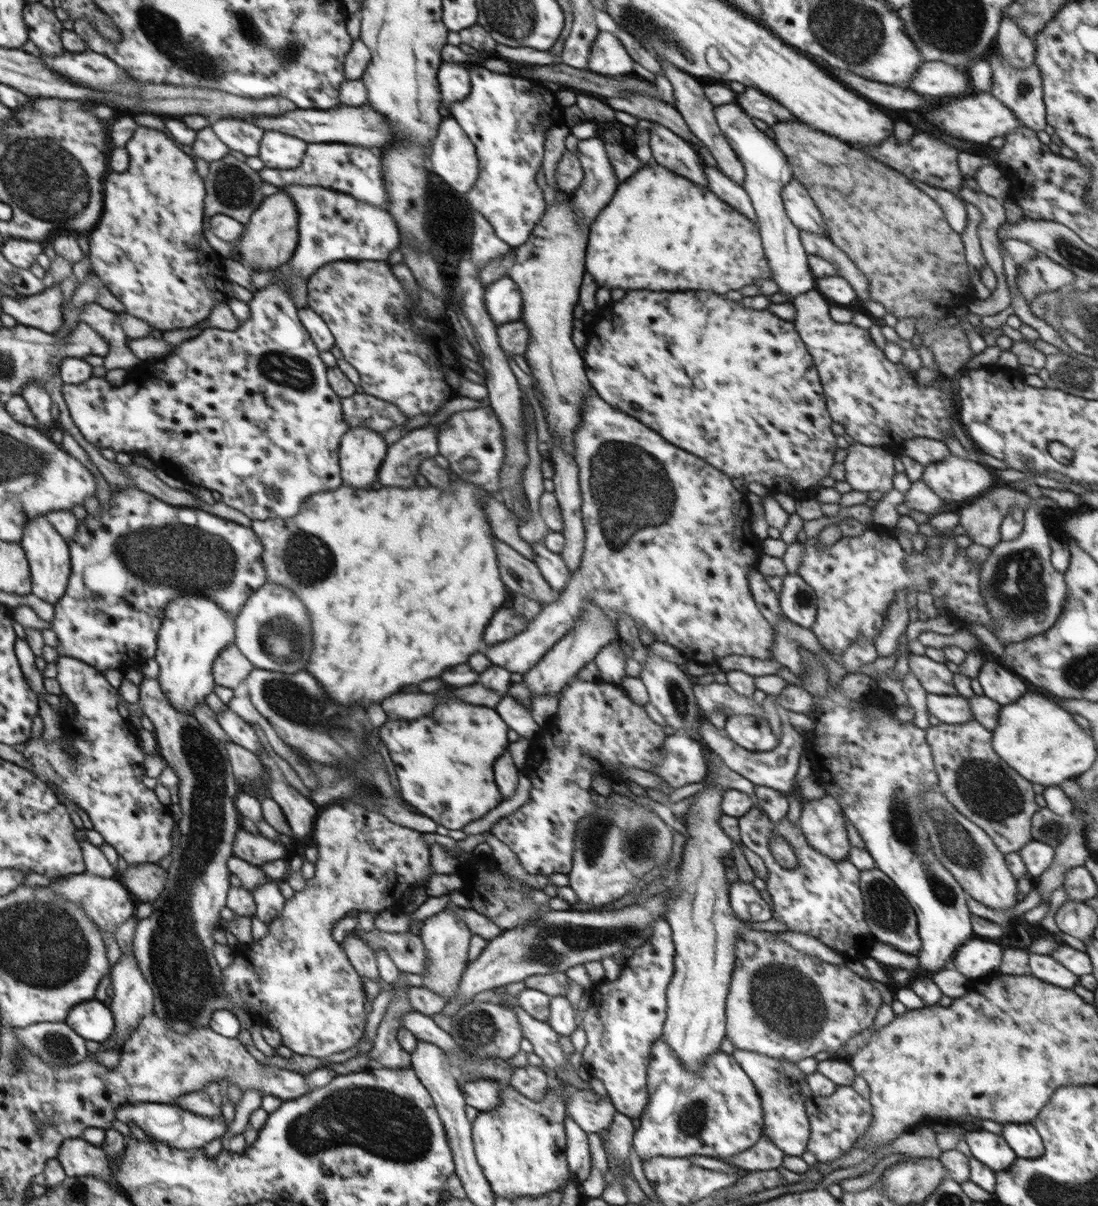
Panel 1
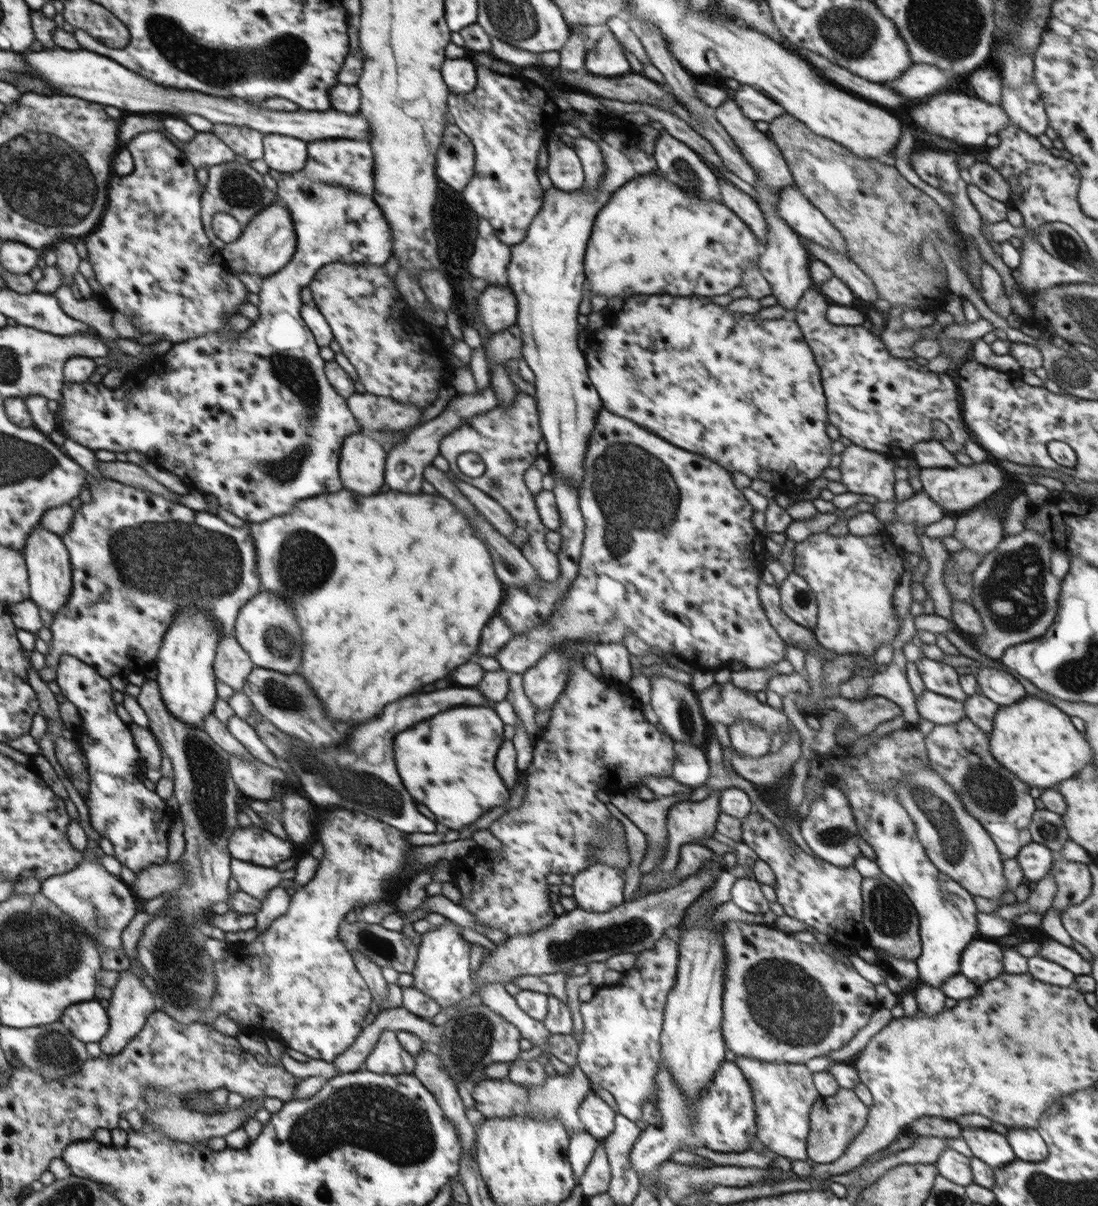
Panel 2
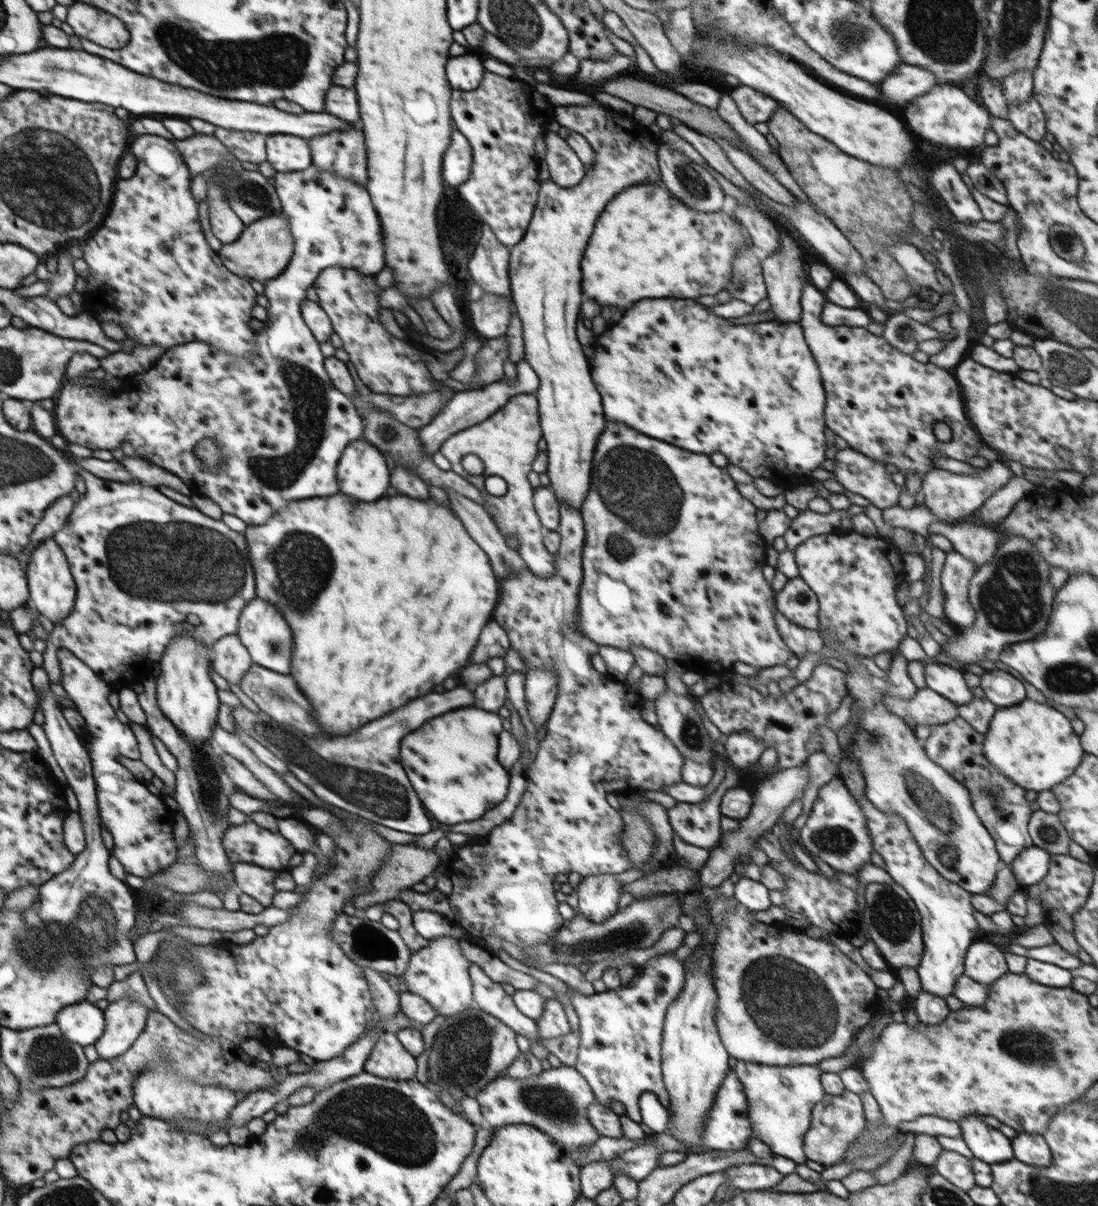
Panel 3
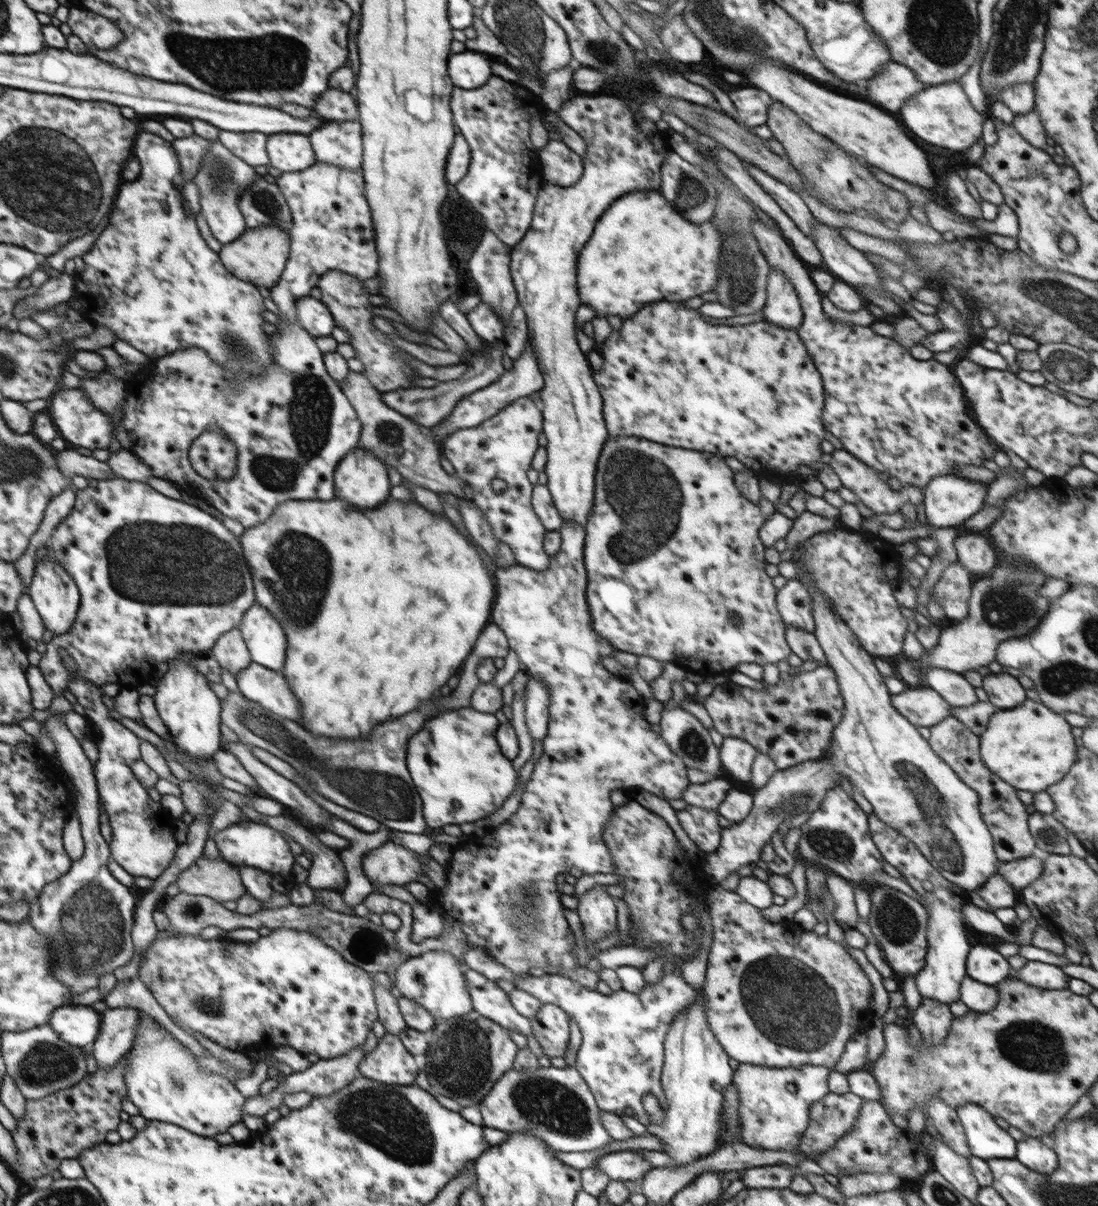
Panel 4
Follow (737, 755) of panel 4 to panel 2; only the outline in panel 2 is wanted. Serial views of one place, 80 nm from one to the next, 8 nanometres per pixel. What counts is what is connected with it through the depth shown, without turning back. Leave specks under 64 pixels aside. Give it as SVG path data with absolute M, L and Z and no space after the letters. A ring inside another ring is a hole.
M742 720L728 725L730 742L738 756L756 758L769 752L772 735L758 725Z

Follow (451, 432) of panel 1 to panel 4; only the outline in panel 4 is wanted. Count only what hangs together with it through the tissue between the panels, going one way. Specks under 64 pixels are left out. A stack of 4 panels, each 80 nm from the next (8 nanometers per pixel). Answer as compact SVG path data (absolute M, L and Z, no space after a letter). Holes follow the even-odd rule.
M530 396L522 397L508 404L498 414L480 425L468 429L456 430L454 434L442 442L442 455L445 456L454 467L456 475L472 487L471 501L484 513L488 524L491 526L494 537L500 543L507 544L514 553L516 564L525 566L530 570L546 570L551 557L543 548L543 539L547 530L534 512L531 496L533 485L528 479L528 470L532 467L534 455L538 451L538 435L543 432L543 417L541 407L534 403ZM500 479L506 482L506 488L501 492L492 489L492 480Z

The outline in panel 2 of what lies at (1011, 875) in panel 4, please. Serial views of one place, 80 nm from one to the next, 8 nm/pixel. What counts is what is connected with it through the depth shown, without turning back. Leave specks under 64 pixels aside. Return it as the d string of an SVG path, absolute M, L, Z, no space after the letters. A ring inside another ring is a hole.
M1032 841L1023 846L1016 857L1024 878L1038 883L1051 870L1054 856L1056 856L1055 852L1038 842Z

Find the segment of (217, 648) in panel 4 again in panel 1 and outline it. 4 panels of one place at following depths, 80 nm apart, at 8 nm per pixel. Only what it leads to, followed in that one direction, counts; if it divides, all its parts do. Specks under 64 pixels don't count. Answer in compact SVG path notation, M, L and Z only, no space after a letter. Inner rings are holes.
M234 642L222 649L213 662L214 684L232 690L236 689L244 682L244 678L247 678L253 668L253 664Z

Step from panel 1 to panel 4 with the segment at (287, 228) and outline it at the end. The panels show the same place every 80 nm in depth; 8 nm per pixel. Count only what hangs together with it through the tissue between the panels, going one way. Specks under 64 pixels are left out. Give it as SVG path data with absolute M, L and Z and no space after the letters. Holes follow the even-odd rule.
M261 226L258 229L247 229L235 241L222 245L218 254L221 258L221 263L236 278L270 290L279 281L285 269L289 250L290 236L286 231L286 227Z

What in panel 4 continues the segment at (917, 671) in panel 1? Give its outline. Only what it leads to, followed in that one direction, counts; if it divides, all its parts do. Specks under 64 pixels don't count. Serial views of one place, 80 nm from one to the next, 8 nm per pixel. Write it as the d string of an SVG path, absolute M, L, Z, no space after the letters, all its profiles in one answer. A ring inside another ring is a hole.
M933 668L925 671L922 675L922 683L953 707L972 706L979 701L975 688L968 683L964 675L951 670Z

